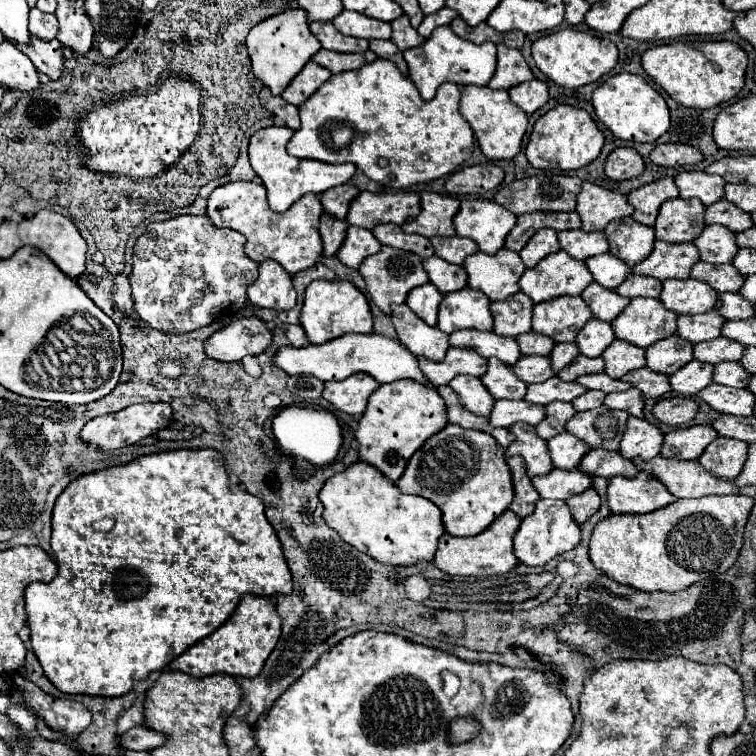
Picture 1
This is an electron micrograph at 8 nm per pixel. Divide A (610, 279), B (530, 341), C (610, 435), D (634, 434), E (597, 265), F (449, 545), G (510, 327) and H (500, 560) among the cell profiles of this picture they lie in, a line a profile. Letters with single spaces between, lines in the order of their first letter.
A E
B
C
D
F H
G

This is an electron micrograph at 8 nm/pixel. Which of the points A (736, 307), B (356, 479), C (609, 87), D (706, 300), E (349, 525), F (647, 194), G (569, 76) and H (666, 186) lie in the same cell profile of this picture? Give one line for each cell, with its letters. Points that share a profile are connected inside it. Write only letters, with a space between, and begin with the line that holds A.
A
B E
C
D
F H
G

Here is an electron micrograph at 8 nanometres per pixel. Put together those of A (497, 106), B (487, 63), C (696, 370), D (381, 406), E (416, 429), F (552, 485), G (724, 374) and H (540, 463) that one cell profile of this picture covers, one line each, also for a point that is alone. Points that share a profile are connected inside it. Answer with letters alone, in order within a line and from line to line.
A
B
C
D E
F
G
H

